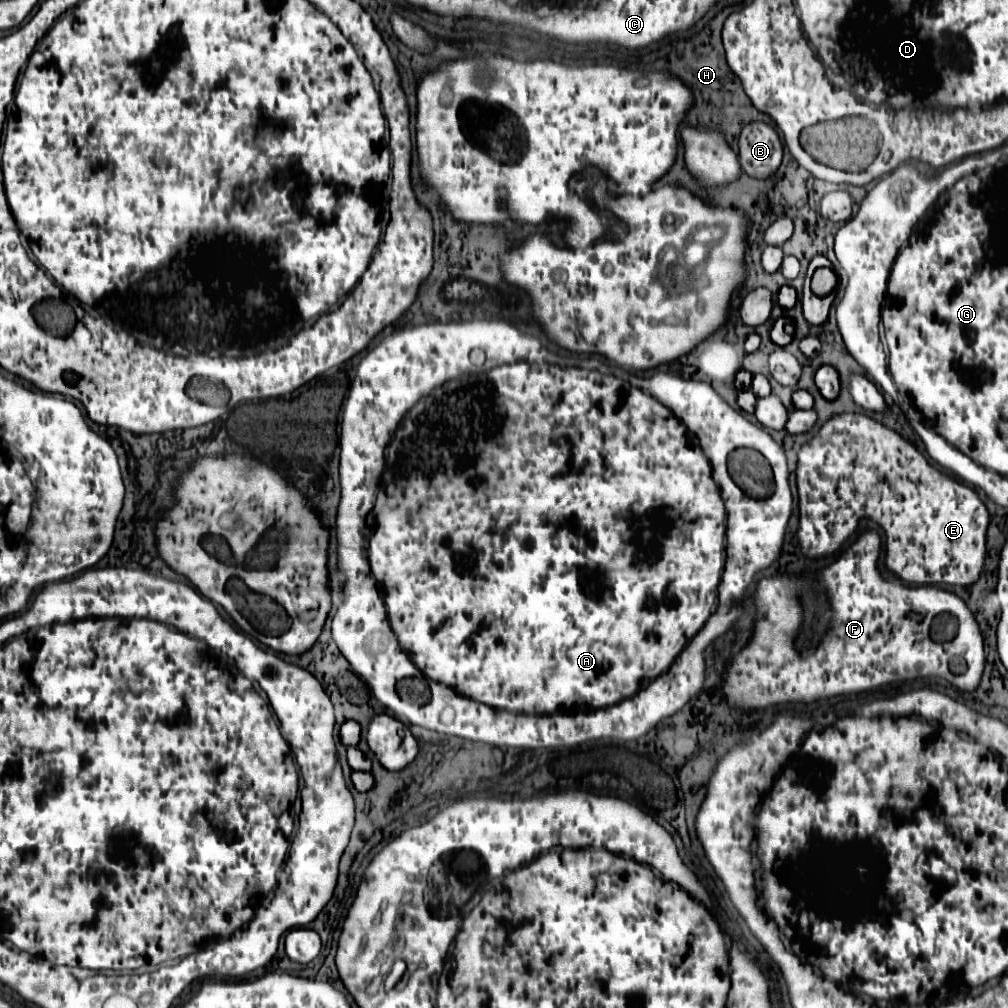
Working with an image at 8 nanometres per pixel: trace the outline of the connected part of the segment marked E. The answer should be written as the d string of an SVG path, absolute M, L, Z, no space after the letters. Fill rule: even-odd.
M841 414L821 426L817 436L799 450L797 464L799 488L799 544L805 556L827 556L859 528L863 518L873 520L885 530L885 564L901 580L911 584L957 584L977 582L985 560L985 532L989 512L973 488L935 470L925 456L897 432L861 414Z

